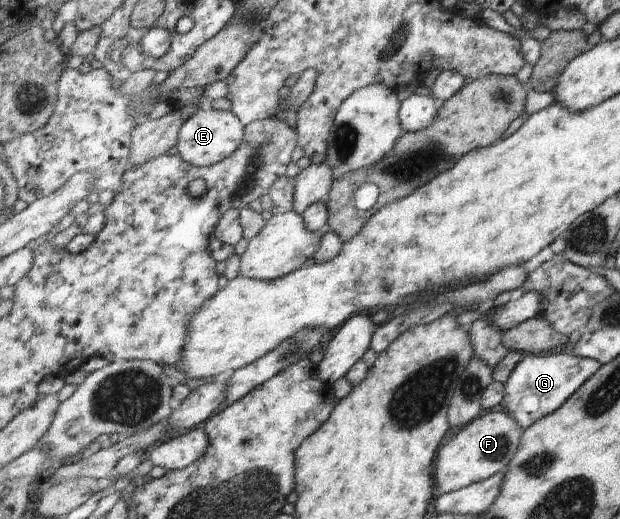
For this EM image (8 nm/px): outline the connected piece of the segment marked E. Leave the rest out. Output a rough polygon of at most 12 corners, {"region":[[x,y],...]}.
{"region":[[198,111],[179,154],[196,167],[228,159],[246,126],[231,111]]}

